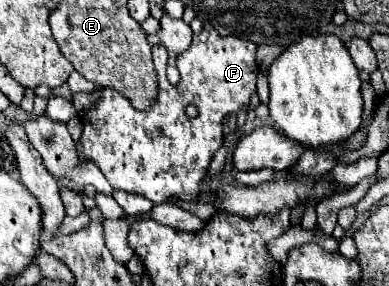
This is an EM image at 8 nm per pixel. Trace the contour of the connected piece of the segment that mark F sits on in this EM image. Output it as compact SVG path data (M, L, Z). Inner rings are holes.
M203 26L199 34L193 34L193 42L189 50L177 56L179 84L173 86L167 80L167 50L155 46L153 48L153 66L157 72L157 102L149 110L133 110L133 104L117 90L101 90L99 102L83 116L83 134L77 142L79 156L85 160L93 160L109 184L115 190L125 190L131 194L139 194L153 204L163 204L169 198L181 198L185 202L195 202L201 190L201 180L207 174L213 154L223 146L223 118L239 114L241 108L249 106L249 100L255 92L257 82L257 62L255 62L257 44L233 36L219 36L211 26ZM195 104L199 108L197 118L187 118L185 108Z

